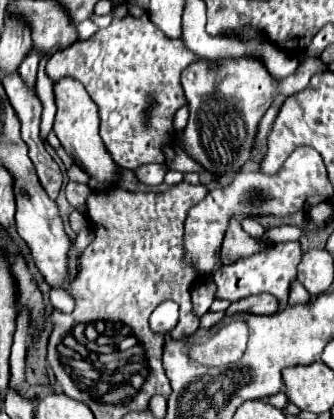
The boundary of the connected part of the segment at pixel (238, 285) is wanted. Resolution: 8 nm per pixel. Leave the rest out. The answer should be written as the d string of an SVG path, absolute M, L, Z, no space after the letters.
M280 243L280 245L274 245L272 249L268 249L266 253L254 253L252 257L240 259L234 265L220 267L214 273L214 283L218 287L216 297L228 299L228 301L238 301L238 299L244 299L248 295L272 293L274 297L280 299L280 303L282 303L280 309L284 309L288 303L290 283L296 277L296 267L300 263L300 257L302 257L300 243Z

